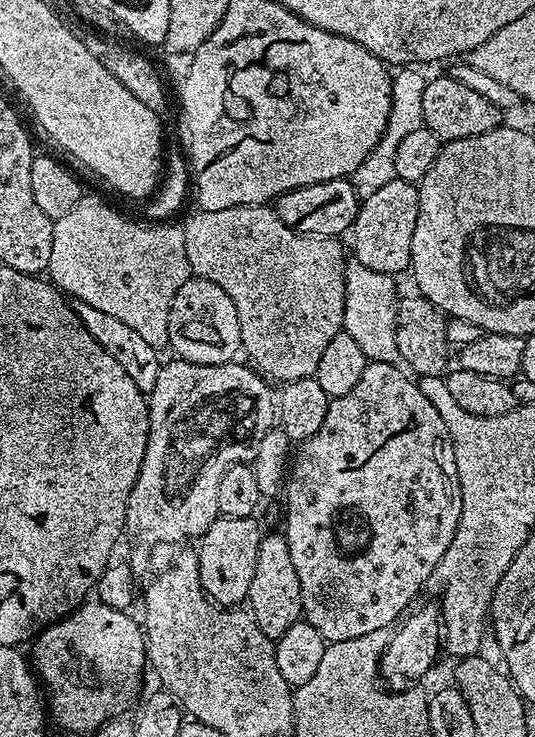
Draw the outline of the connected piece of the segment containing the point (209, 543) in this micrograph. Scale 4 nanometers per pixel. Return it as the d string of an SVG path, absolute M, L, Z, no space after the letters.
M217 516L214 523L198 538L198 545L195 549L198 558L198 574L205 592L215 603L221 606L240 606L247 601L250 581L254 579L254 566L258 566L258 546L262 529L259 519L247 516L246 518L230 518L229 516Z

